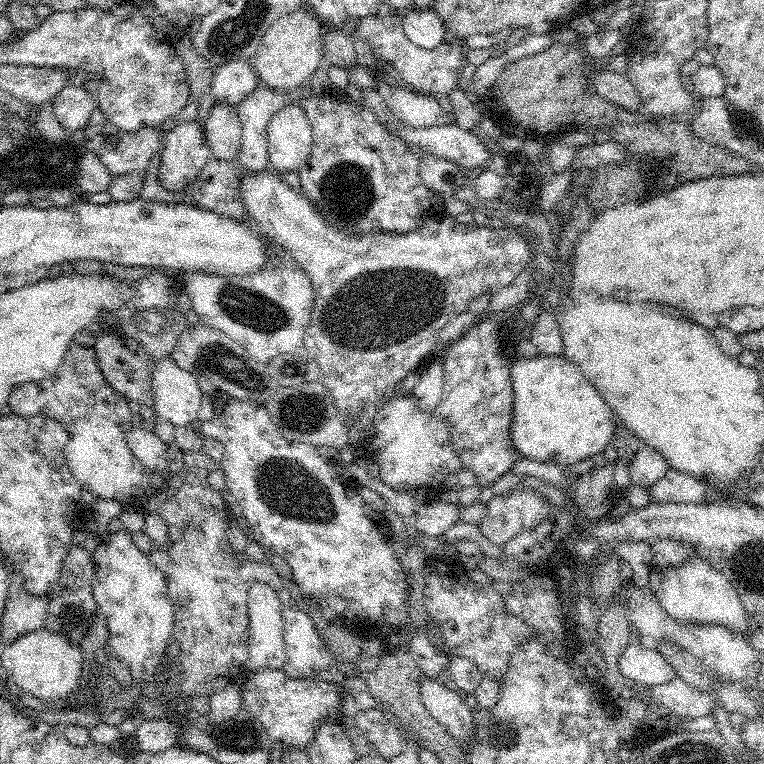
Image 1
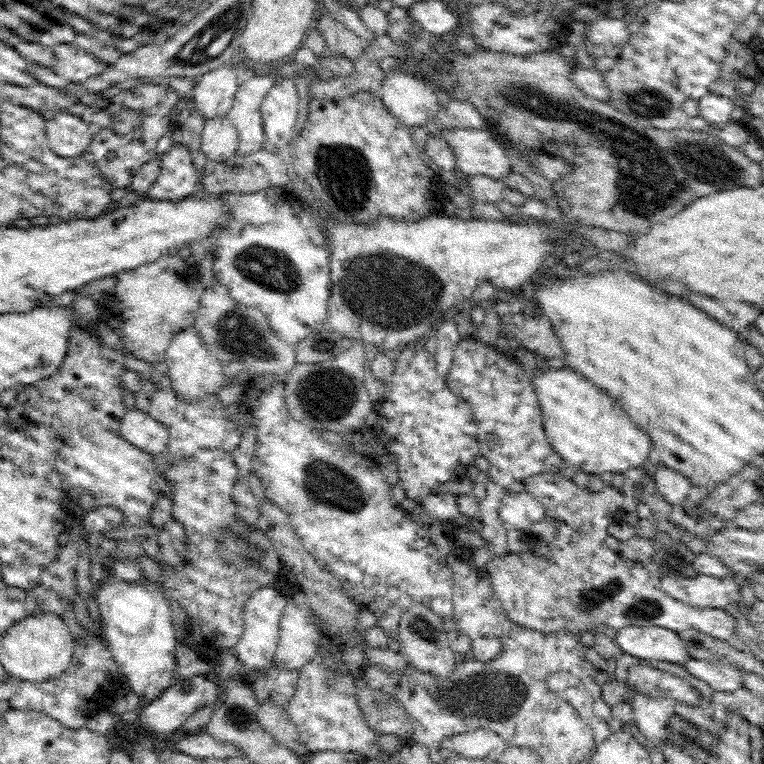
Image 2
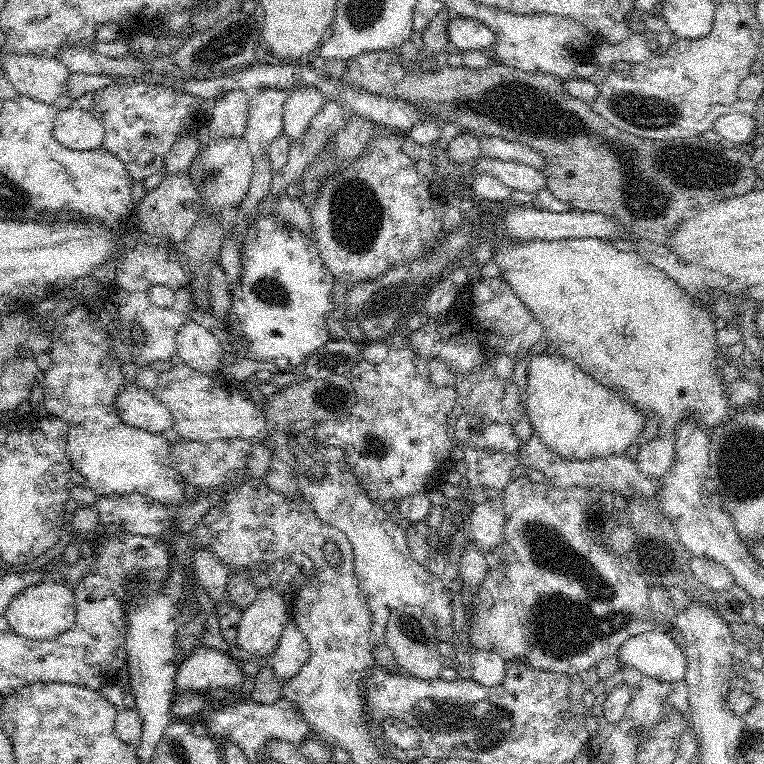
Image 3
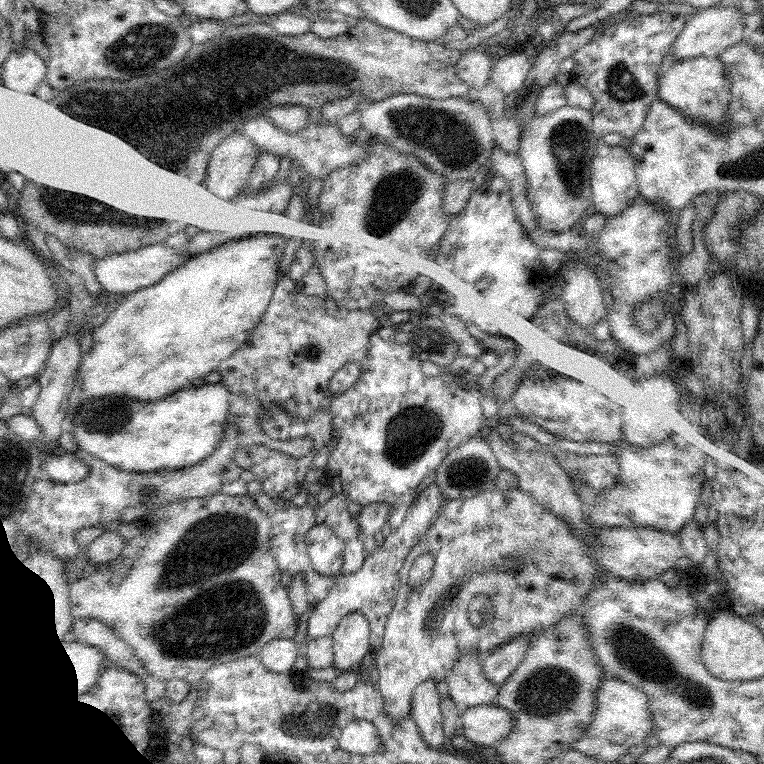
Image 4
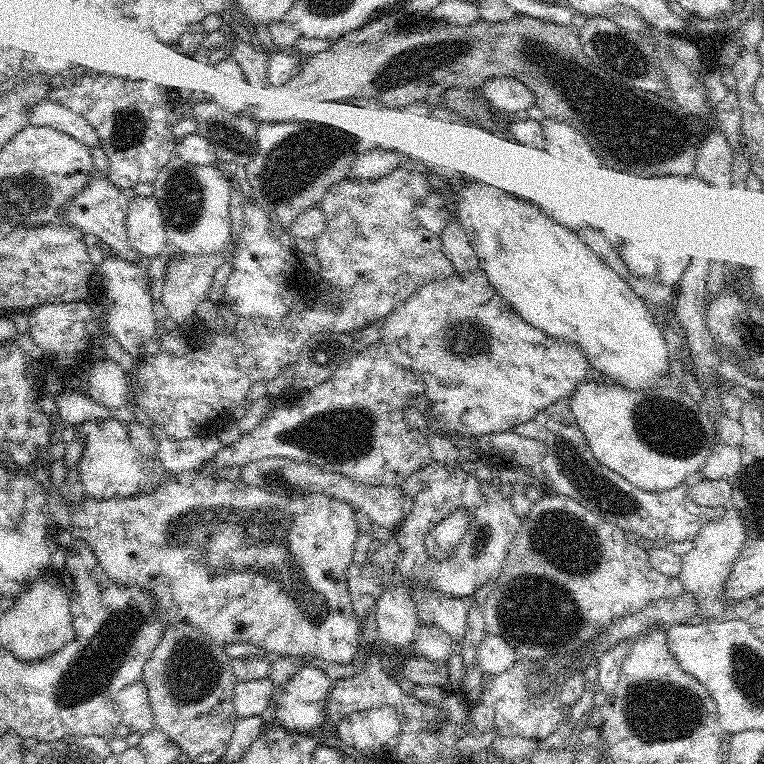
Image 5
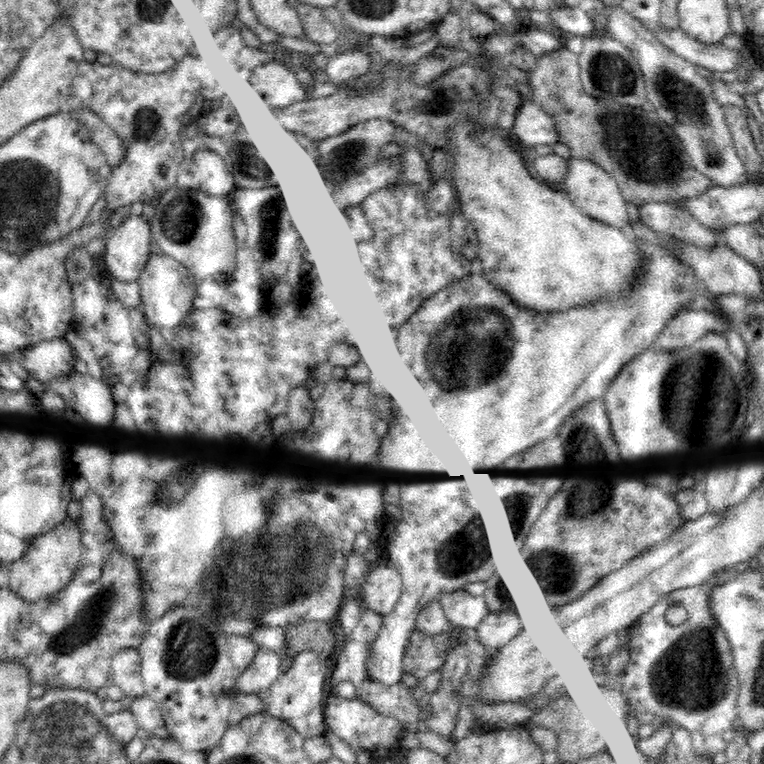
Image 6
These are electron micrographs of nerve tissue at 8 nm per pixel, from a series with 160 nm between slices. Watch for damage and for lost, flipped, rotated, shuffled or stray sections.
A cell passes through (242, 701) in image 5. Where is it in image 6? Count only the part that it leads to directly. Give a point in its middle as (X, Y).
(265, 670)

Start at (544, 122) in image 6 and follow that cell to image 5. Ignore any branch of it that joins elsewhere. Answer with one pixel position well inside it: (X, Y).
(506, 95)

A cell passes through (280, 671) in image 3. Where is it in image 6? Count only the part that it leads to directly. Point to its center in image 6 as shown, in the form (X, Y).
(297, 696)

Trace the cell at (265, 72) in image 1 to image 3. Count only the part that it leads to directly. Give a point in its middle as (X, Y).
(297, 10)

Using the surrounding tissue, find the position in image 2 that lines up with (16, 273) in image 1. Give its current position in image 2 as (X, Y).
(28, 287)

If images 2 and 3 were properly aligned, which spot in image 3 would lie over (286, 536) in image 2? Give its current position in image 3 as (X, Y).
(301, 519)

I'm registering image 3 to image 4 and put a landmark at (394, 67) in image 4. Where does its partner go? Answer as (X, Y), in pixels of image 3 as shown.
(381, 88)

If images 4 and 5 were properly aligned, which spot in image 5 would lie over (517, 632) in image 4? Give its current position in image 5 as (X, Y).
(214, 614)

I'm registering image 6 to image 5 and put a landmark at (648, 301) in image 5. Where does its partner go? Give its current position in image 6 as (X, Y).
(686, 262)

